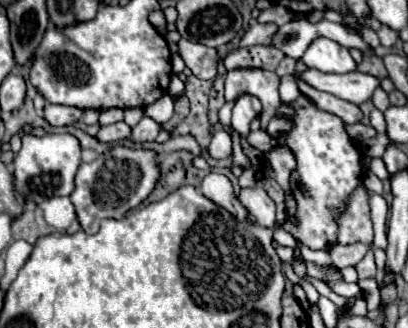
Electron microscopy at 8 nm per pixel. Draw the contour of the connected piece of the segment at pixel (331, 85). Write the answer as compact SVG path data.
M307 69L303 73L303 79L311 83L319 91L327 91L339 99L345 99L353 105L361 105L371 99L373 91L379 87L379 79L369 73L347 73L347 75L331 75L321 73L315 69Z

